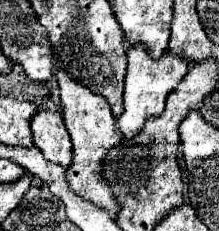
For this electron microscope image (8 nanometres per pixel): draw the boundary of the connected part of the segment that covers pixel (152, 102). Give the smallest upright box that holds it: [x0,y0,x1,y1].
[116,44,188,138]

